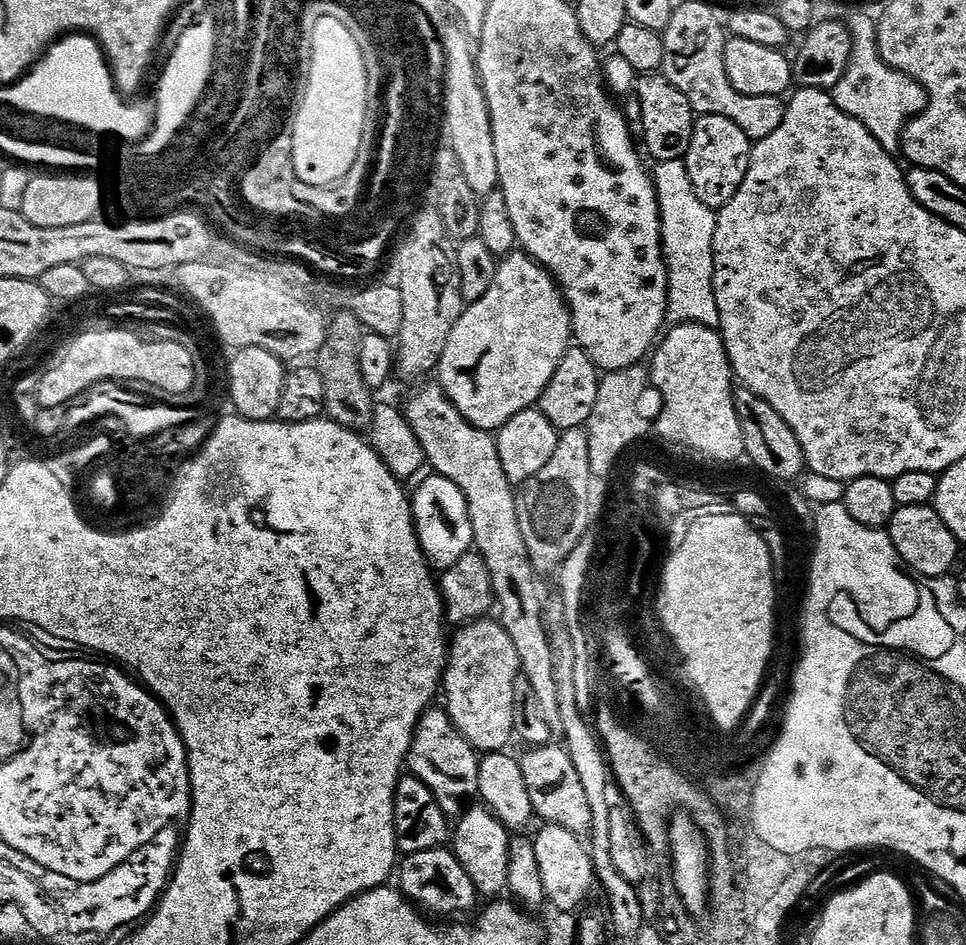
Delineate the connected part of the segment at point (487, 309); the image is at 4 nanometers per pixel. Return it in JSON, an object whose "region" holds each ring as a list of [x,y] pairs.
{"region":[[[513,254],[503,262],[496,264],[496,276],[492,280],[492,285],[487,294],[480,301],[467,305],[464,312],[458,318],[454,330],[450,330],[450,338],[446,342],[446,350],[438,358],[438,373],[440,372],[439,387],[443,388],[444,393],[451,398],[453,406],[474,427],[481,428],[484,432],[495,433],[506,422],[510,422],[510,418],[514,418],[520,412],[525,412],[527,408],[533,407],[539,401],[540,397],[544,395],[544,391],[550,386],[550,382],[554,378],[558,366],[564,360],[565,354],[570,350],[573,340],[572,313],[568,311],[564,293],[560,285],[556,283],[552,273],[543,264],[533,260],[527,254]]]}

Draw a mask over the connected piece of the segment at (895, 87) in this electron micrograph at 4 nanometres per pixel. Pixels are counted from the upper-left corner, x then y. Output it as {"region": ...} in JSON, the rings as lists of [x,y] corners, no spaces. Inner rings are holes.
{"region":[[[854,58],[845,74],[837,80],[832,97],[844,112],[863,122],[870,134],[889,152],[896,154],[902,148],[902,135],[907,123],[928,107],[929,94],[915,77],[880,62],[874,70],[864,69],[860,59]]]}

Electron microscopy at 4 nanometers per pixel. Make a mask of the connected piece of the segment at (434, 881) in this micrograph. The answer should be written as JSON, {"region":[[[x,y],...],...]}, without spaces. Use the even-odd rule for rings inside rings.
{"region":[[[447,847],[431,848],[421,852],[407,853],[398,864],[399,887],[409,901],[415,902],[421,909],[429,908],[440,916],[452,916],[455,912],[468,912],[476,904],[478,889],[476,883],[466,874],[455,851]]]}

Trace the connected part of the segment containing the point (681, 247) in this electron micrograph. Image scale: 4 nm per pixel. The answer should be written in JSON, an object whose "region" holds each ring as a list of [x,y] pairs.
{"region":[[[661,160],[654,168],[656,197],[660,200],[660,239],[664,246],[664,262],[668,266],[668,316],[676,324],[715,325],[716,311],[716,255],[712,253],[712,243],[716,233],[717,213],[700,201],[690,180],[683,160]]]}

